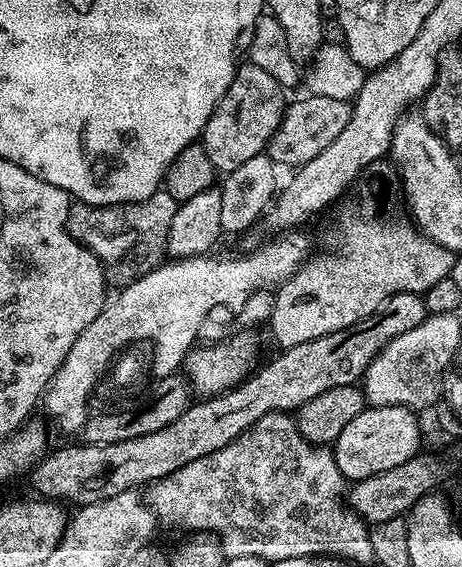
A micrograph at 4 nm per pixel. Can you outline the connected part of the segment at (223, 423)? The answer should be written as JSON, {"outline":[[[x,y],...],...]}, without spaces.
{"outline":[[[411,291],[396,293],[376,309],[364,321],[328,337],[316,337],[304,345],[292,345],[279,350],[271,363],[257,368],[237,387],[221,395],[211,395],[201,401],[191,402],[190,408],[172,425],[156,429],[156,433],[144,433],[144,437],[128,437],[128,441],[111,443],[83,443],[75,441],[71,447],[58,447],[42,456],[29,472],[30,487],[35,496],[61,501],[63,504],[87,507],[96,501],[116,497],[125,491],[145,488],[157,479],[171,475],[192,461],[214,453],[240,437],[273,411],[297,412],[312,397],[328,393],[340,385],[357,384],[366,374],[368,365],[400,333],[416,329],[427,317],[426,300]]]}

